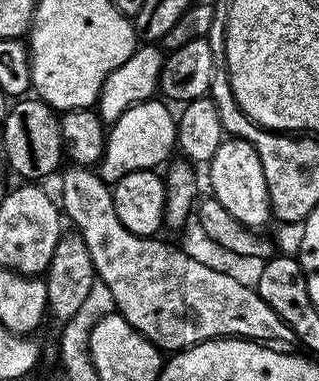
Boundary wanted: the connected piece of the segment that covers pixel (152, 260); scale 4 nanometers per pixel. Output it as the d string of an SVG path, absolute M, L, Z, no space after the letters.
M71 164L62 174L63 183L59 186L57 198L66 221L68 218L75 225L72 227L85 240L85 248L89 248L89 260L93 260L96 279L111 293L117 313L129 320L137 332L145 335L160 350L187 350L199 342L206 342L208 338L249 338L264 344L295 342L293 328L289 328L289 324L285 324L285 320L281 320L281 316L277 316L277 312L261 300L258 289L242 285L224 271L206 267L194 253L191 255L183 250L174 250L169 243L158 242L158 237L142 238L129 232L129 228L125 228L115 214L112 187L104 183L94 169Z

